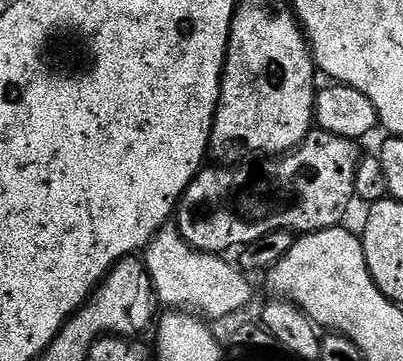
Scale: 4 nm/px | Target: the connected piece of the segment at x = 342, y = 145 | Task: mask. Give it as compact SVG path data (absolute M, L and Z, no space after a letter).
M316 128L295 150L280 157L265 157L261 166L236 166L233 170L223 170L220 166L209 165L201 169L196 179L185 188L174 215L175 229L195 250L224 256L275 230L290 230L303 236L341 225L344 209L356 198L354 180L362 157L362 151L356 146L359 145L353 139L339 138Z

